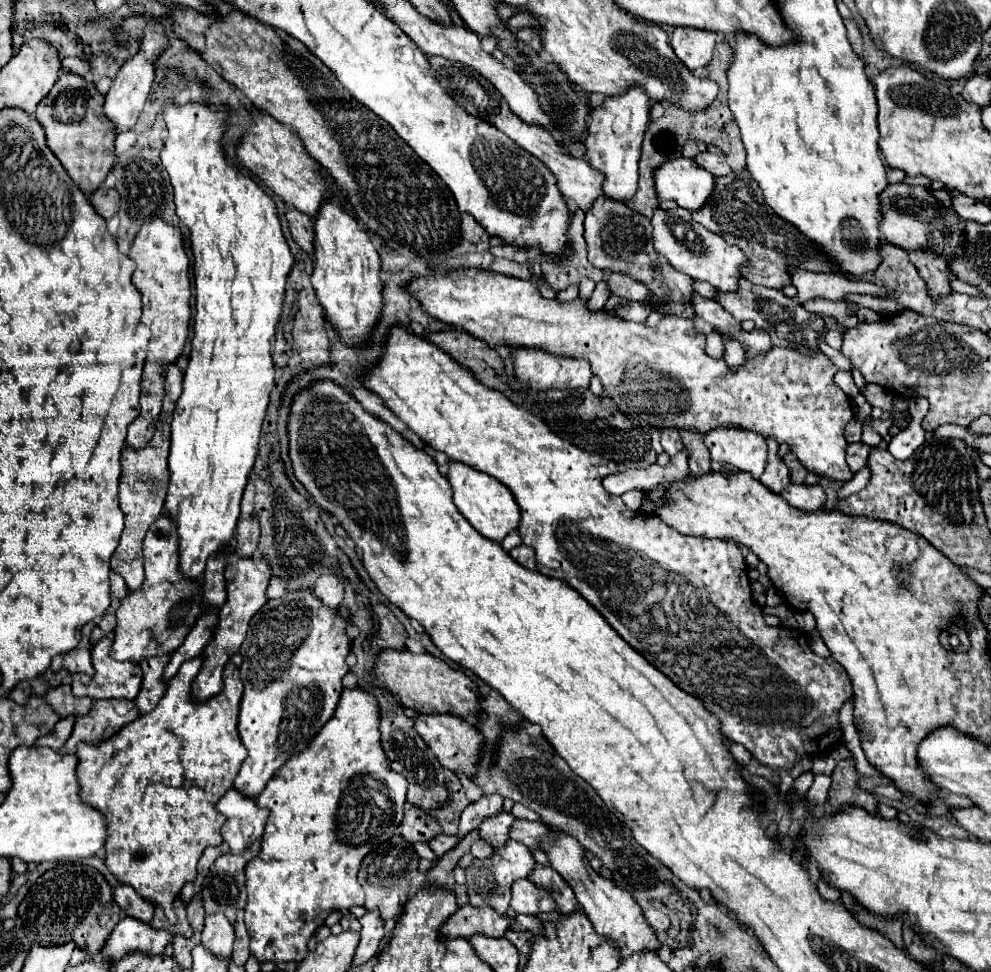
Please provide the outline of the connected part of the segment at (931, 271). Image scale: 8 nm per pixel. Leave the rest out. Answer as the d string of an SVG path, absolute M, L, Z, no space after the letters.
M910 254L910 262L916 266L918 274L926 282L928 294L932 298L948 296L950 288L950 268L944 258L936 258L934 254Z

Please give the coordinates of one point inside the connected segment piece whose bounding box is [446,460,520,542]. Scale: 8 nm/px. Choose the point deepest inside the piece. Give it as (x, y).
(487, 504)

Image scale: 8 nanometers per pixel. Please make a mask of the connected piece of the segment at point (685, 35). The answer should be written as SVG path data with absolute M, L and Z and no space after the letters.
M674 28L670 46L674 48L676 56L684 62L686 68L698 70L710 64L712 52L716 48L716 34L706 30L692 30L692 28Z

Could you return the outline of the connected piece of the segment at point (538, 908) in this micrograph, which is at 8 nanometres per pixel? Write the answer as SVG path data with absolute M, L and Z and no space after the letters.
M516 880L512 886L512 910L518 914L554 912L558 906L548 890L536 886L532 880Z

